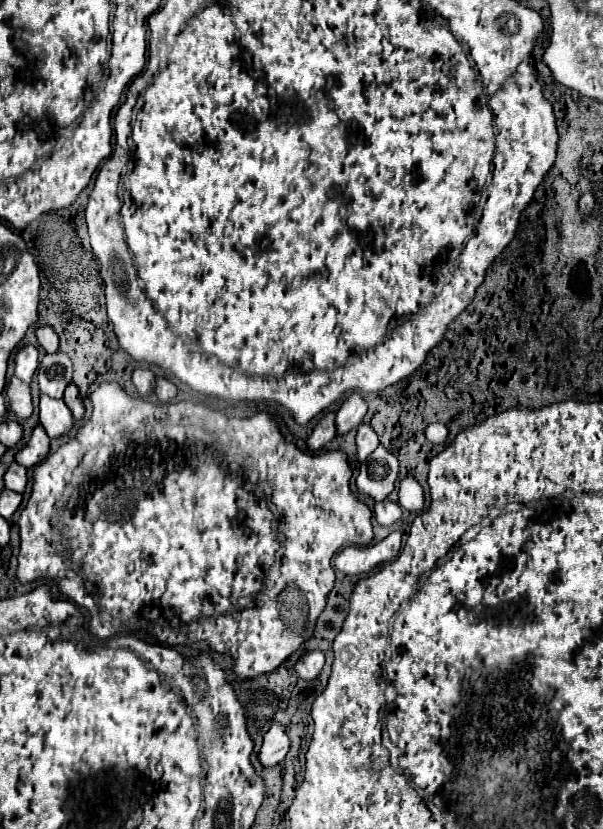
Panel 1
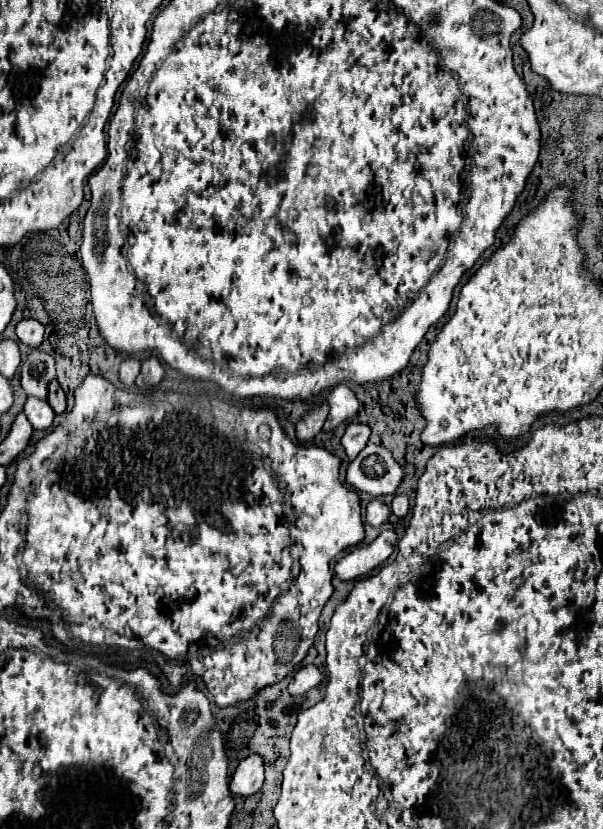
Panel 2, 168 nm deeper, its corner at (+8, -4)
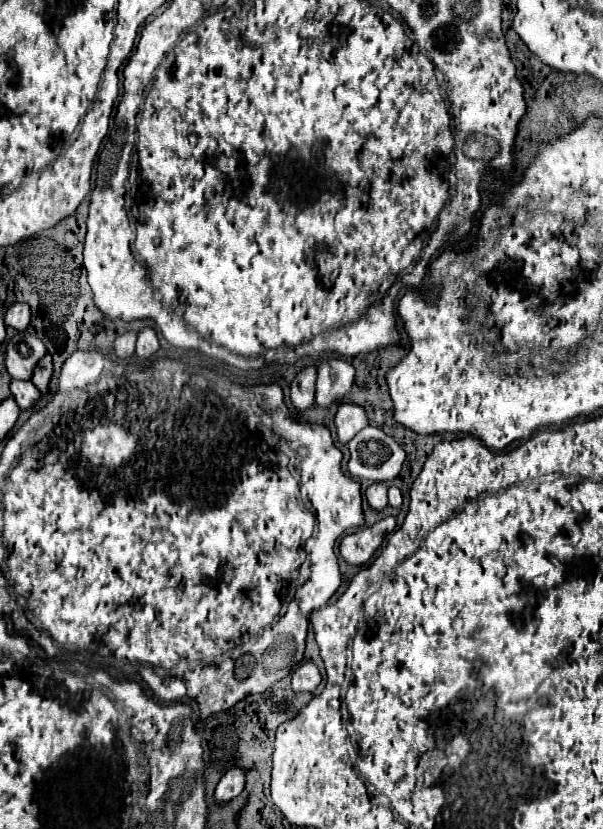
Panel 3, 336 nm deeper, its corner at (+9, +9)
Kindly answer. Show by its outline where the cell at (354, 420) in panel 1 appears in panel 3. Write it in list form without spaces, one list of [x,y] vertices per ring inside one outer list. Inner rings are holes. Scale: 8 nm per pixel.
[[[327,359],[321,361],[317,367],[317,389],[315,389],[315,403],[319,407],[329,407],[333,401],[341,399],[345,393],[351,391],[355,369],[345,359]]]

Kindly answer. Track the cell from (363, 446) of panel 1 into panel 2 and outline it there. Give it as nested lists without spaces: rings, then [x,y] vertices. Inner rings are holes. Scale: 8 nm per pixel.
[[[352,422],[346,428],[346,432],[342,436],[342,446],[344,446],[350,460],[354,460],[360,454],[360,450],[368,444],[368,438],[370,438],[370,428],[366,424]]]

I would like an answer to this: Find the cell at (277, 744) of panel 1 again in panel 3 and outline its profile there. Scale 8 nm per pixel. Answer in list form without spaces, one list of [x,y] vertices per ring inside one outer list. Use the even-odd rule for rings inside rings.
[[[239,767],[227,771],[221,777],[221,781],[219,781],[219,785],[217,785],[215,793],[213,793],[213,801],[215,803],[231,801],[233,797],[237,797],[243,791],[243,785],[245,785],[245,773]]]

